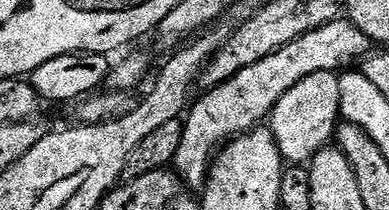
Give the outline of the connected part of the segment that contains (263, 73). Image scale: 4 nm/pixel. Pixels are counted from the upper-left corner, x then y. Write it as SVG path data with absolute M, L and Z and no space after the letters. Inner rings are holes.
M342 16L331 24L323 24L323 28L315 28L315 32L309 32L307 36L299 36L299 40L291 40L291 44L259 60L259 64L243 68L243 72L231 76L231 80L219 84L215 89L204 91L200 95L202 98L198 97L184 115L183 140L179 140L179 152L173 158L176 173L180 174L190 190L200 191L219 148L258 129L264 123L261 121L264 118L266 121L272 115L275 104L279 104L279 100L287 96L295 84L315 72L340 71L345 68L340 66L364 59L370 50L369 37L359 32L359 28L355 28L348 17Z

